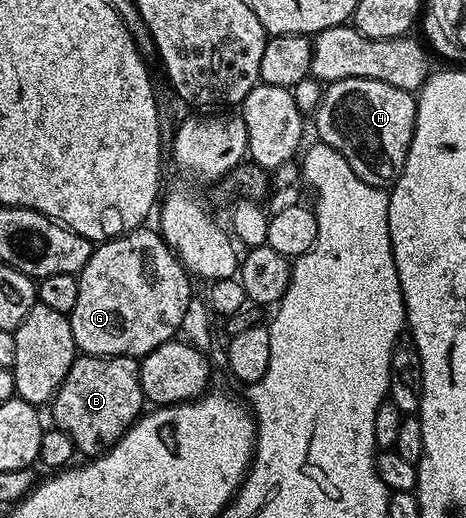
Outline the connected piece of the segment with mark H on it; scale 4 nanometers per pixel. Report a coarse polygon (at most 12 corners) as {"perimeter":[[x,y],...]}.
{"perimeter":[[370,78],[323,89],[319,143],[391,189],[416,96]]}

